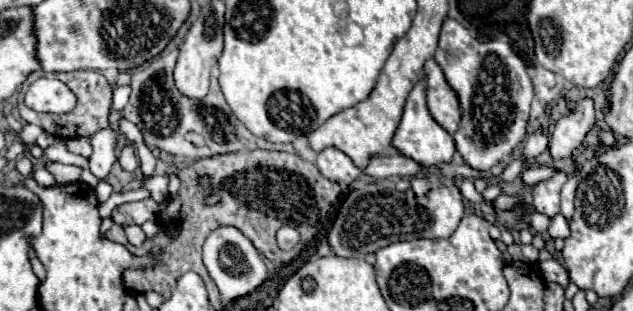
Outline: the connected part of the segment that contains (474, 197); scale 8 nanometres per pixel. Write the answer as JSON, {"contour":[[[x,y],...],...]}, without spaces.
{"contour":[[[463,179],[463,181],[459,183],[459,191],[461,191],[461,195],[463,195],[465,199],[469,199],[471,203],[483,203],[483,197],[475,191],[473,181],[469,181],[469,179]]]}

